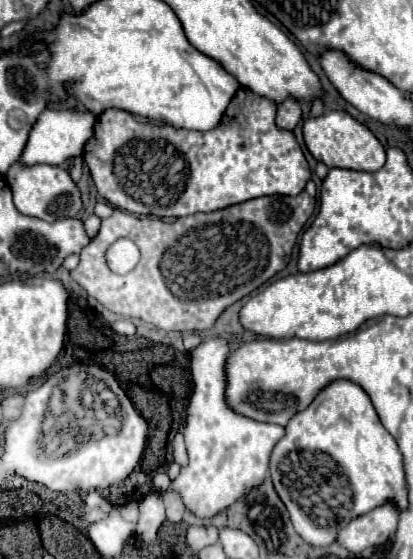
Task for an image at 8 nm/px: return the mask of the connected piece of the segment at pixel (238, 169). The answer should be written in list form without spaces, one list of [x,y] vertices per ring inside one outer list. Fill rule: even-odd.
[[[239,88],[227,108],[227,114],[223,114],[221,124],[209,132],[183,130],[169,124],[155,126],[151,122],[137,120],[129,112],[107,110],[97,118],[95,134],[87,142],[83,158],[85,162],[89,160],[89,170],[99,194],[109,204],[133,214],[179,218],[195,212],[213,212],[257,196],[297,196],[305,190],[311,170],[293,132],[279,130],[275,126],[275,110],[277,108],[271,100],[265,100],[245,88]]]

